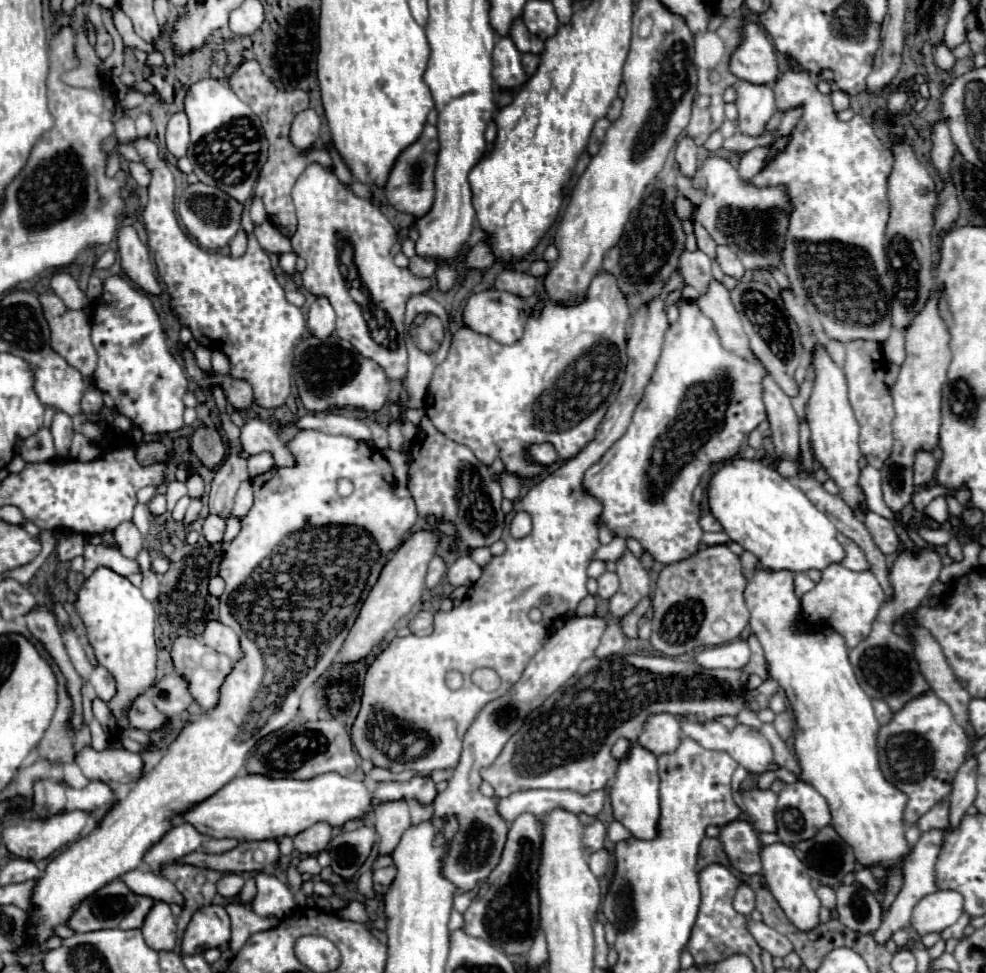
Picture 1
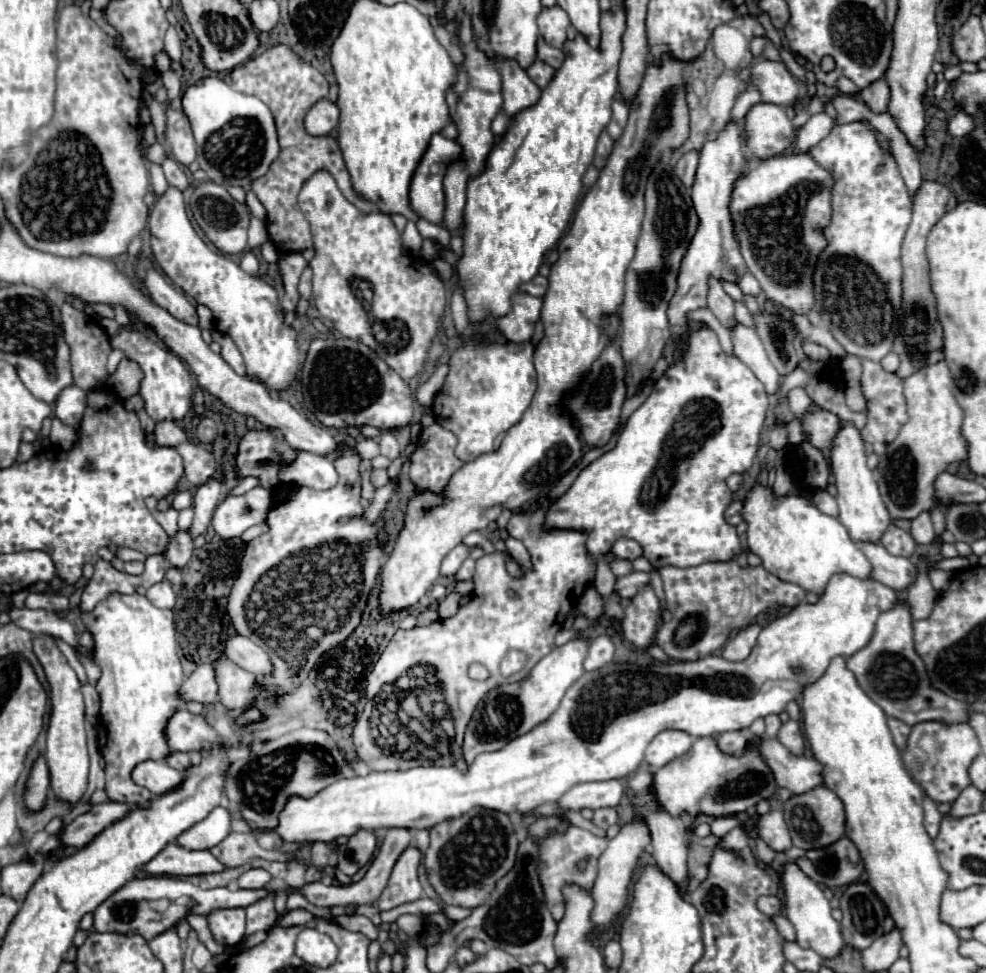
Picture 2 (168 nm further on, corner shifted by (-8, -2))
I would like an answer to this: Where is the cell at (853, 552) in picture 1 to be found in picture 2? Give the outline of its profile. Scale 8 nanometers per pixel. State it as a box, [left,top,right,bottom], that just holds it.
[860,542,918,592]

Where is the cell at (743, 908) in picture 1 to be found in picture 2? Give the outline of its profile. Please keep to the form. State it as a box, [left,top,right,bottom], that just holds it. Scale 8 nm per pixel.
[758,896,782,916]

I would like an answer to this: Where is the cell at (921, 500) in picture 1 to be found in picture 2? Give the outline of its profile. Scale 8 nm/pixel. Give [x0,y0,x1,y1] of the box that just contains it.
[910,512,934,544]

